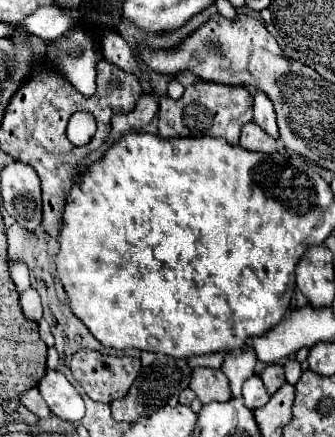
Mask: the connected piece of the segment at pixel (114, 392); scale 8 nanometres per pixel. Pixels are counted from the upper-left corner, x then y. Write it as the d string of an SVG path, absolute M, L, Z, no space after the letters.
M80 349L74 353L72 361L72 375L80 383L80 387L86 391L86 395L100 403L110 403L118 397L124 397L132 385L132 381L138 377L140 371L140 359L138 357L114 357L114 355L102 355L98 351Z

